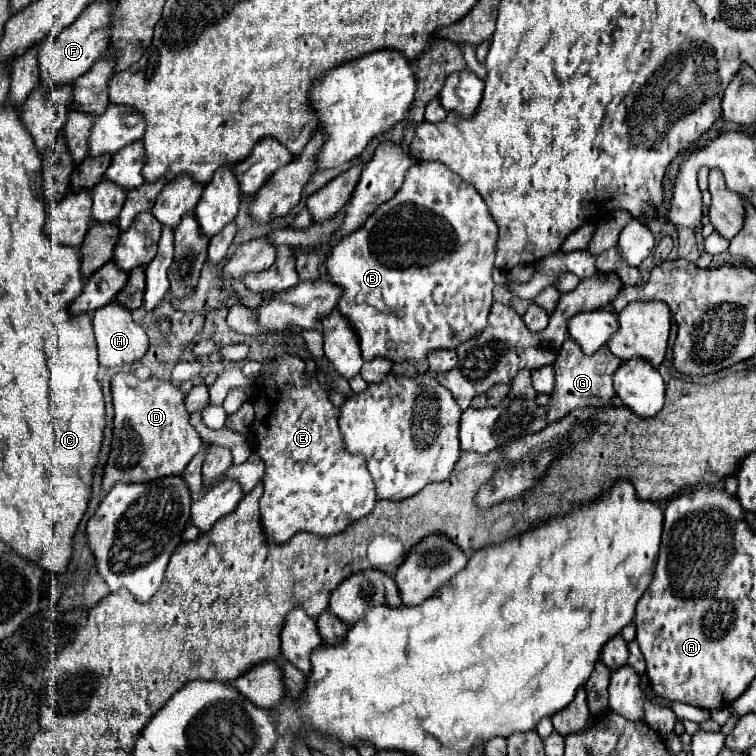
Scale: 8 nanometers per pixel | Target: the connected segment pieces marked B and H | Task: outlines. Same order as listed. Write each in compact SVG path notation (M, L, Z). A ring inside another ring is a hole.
M416 162L408 172L406 178L398 190L398 194L394 194L394 198L390 198L388 202L384 202L368 220L366 224L352 232L350 236L342 238L340 244L336 244L326 260L326 270L328 276L334 284L344 288L344 296L338 302L338 310L350 320L350 324L354 326L358 338L360 338L360 348L362 348L362 358L368 362L372 358L388 358L392 362L402 362L402 360L410 360L410 362L422 362L426 360L426 354L430 350L454 350L458 344L466 342L470 336L478 334L488 320L490 314L490 306L492 306L492 290L494 290L494 280L492 280L492 270L494 270L494 254L496 254L496 236L498 236L498 228L484 204L484 200L480 198L480 194L476 192L474 186L466 184L458 174L454 174L448 166L444 166L442 162Z
M110 302L108 306L100 308L92 316L94 320L94 332L96 332L96 344L98 344L98 362L106 368L122 366L140 360L148 350L148 336L140 328L138 322L132 320L132 314L124 310L118 302Z

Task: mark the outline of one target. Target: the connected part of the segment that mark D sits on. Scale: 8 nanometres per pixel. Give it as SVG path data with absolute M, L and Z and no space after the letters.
M134 374L112 376L114 428L112 450L102 472L102 496L114 482L148 482L160 476L179 475L202 448L202 438L188 422L184 394L178 386L162 380L140 380Z

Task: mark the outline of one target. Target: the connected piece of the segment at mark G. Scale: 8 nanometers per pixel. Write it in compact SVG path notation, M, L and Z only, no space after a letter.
M566 338L562 344L562 350L554 362L554 376L556 376L556 384L554 390L550 394L550 402L548 402L548 416L535 417L534 422L528 426L525 434L535 433L544 429L550 422L556 422L560 418L564 418L566 414L570 414L576 408L586 408L586 406L594 406L594 408L604 408L610 406L610 398L612 398L612 374L618 370L618 366L622 364L622 360L618 360L608 346L602 346L596 354L586 356L582 352L582 348L572 340Z

